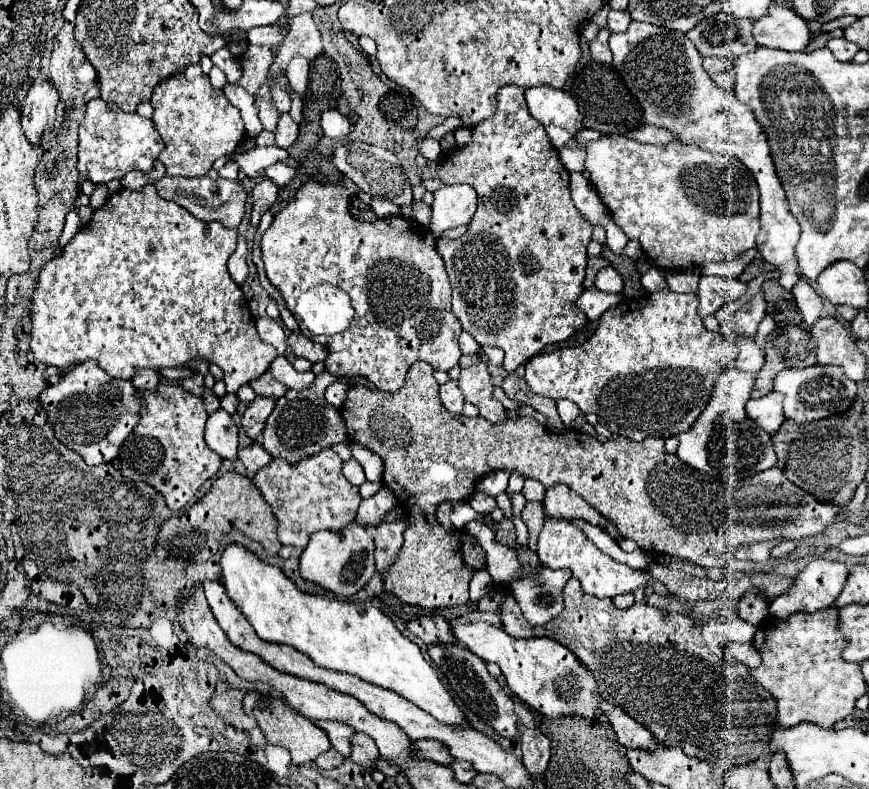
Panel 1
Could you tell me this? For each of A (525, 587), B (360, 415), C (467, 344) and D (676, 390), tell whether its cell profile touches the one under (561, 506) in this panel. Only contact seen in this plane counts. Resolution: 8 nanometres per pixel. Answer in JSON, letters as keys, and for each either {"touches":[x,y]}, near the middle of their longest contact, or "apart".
{"A":"apart","B":{"touches":[588,503]},"C":"apart","D":"apart"}

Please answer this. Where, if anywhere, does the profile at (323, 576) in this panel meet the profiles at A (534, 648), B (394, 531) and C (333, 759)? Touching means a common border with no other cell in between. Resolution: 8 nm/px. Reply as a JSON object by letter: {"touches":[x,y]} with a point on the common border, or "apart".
{"A":"apart","B":{"touches":[374,552]},"C":"apart"}

